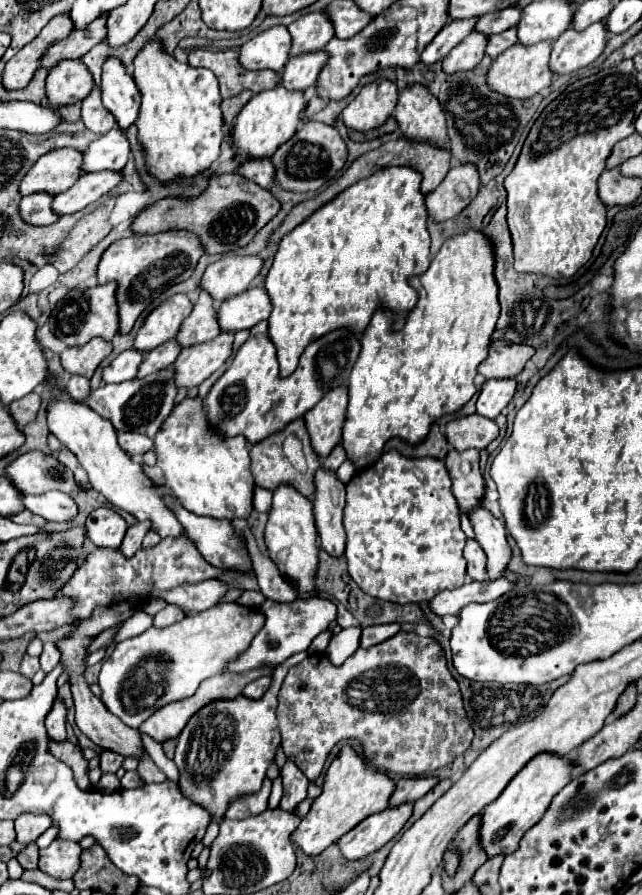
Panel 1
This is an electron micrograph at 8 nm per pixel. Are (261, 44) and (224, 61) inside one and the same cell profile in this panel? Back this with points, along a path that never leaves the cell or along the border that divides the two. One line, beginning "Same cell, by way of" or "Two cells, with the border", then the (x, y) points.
Two cells, with the border (238, 50), (239, 62), (241, 62), (241, 66), (243, 66), (243, 68), (246, 68), (247, 70), (260, 71), (264, 69), (271, 69), (281, 74)

